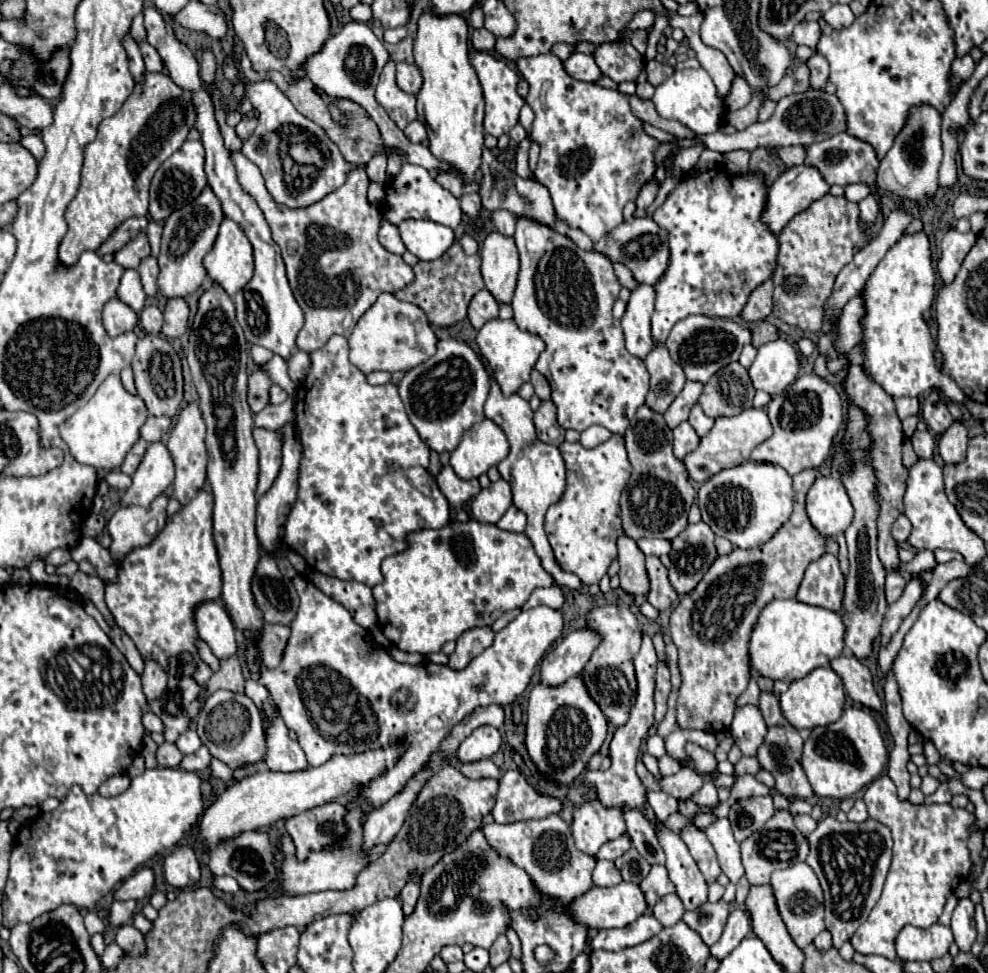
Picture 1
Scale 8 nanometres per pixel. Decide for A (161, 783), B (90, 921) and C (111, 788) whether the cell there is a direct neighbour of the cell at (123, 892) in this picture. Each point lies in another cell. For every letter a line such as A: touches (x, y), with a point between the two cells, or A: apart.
A: touches (126, 878)
B: apart
C: apart

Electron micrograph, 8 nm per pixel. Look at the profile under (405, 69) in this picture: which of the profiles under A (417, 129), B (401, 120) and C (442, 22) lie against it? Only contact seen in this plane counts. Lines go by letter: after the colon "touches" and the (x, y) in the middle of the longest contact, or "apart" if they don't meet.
A: apart
B: touches (399, 86)
C: touches (421, 76)

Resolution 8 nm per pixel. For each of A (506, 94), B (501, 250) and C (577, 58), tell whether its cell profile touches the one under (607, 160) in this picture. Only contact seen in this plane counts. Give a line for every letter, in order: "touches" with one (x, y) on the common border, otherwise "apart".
A: touches (516, 70)
B: apart
C: touches (571, 76)

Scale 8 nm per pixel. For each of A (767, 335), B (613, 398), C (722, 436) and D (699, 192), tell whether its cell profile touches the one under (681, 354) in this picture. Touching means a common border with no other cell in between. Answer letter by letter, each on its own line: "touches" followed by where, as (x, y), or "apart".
A: touches (750, 333)
B: apart
C: apart
D: touches (698, 314)

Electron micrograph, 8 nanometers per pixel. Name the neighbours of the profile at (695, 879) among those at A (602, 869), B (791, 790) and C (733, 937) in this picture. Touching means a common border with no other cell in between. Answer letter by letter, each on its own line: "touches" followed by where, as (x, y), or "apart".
A: apart
B: apart
C: apart

